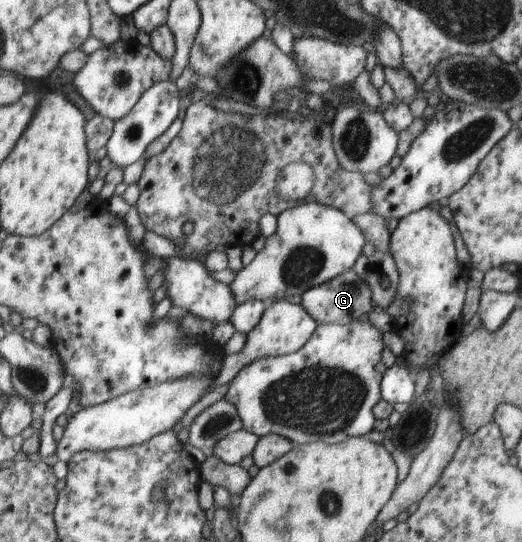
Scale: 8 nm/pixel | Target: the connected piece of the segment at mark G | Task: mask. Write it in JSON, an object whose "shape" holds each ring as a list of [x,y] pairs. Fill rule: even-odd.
{"shape":[[[353,269],[344,271],[338,277],[322,283],[301,294],[302,307],[312,316],[317,324],[341,322],[346,325],[374,309],[372,291],[368,283],[362,281]]]}

